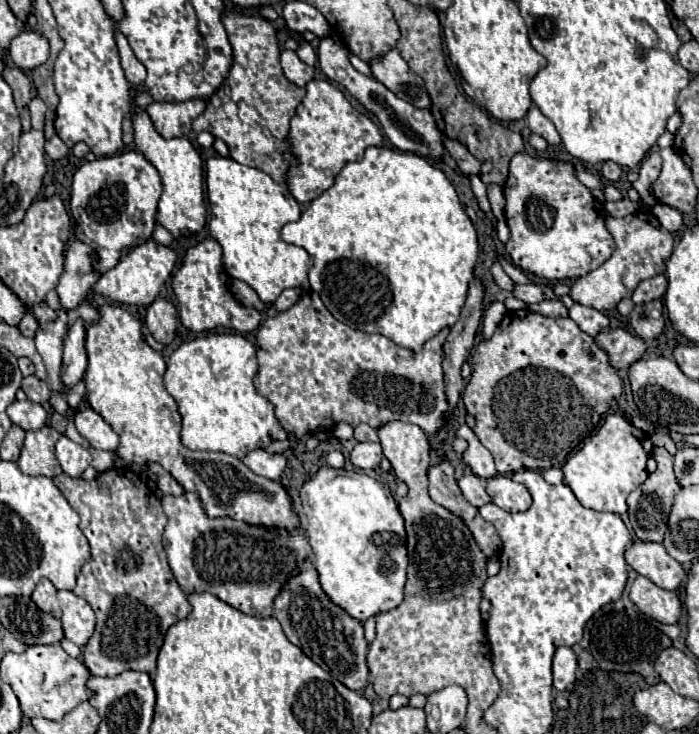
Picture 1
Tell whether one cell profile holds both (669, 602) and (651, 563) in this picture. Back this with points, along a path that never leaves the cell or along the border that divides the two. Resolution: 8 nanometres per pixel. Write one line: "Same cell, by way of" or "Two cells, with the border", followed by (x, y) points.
Two cells, with the border (639, 574), (650, 579), (650, 581), (652, 581), (652, 583), (654, 583), (656, 587), (660, 587), (660, 589), (665, 589), (666, 591), (680, 591)

